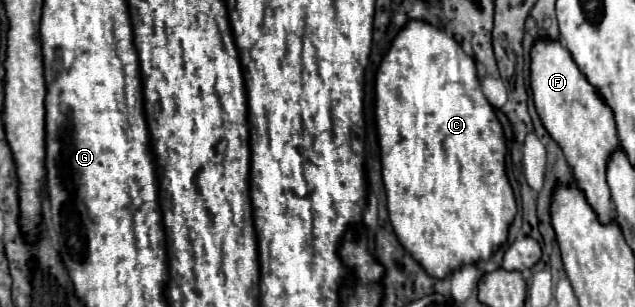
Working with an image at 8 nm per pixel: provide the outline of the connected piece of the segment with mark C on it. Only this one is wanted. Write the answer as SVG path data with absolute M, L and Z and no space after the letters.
M411 20L393 40L391 48L387 50L387 54L383 56L383 62L379 66L377 72L377 80L375 80L375 118L377 118L377 132L379 132L379 146L381 146L381 164L383 164L383 182L385 182L385 192L387 192L387 210L389 210L389 218L393 224L393 230L401 242L401 246L425 268L425 272L429 272L429 276L433 278L445 278L449 276L453 270L465 266L465 264L477 264L481 260L489 260L493 256L495 250L499 250L499 246L507 240L507 232L509 232L509 224L515 218L517 212L517 204L515 204L515 196L513 196L513 188L509 184L507 172L505 172L505 138L503 138L503 128L501 122L497 120L493 106L489 104L489 100L483 94L481 82L477 78L477 70L475 70L475 60L471 56L467 56L461 46L455 42L453 36L445 34L445 30L439 30L427 22L421 20Z

